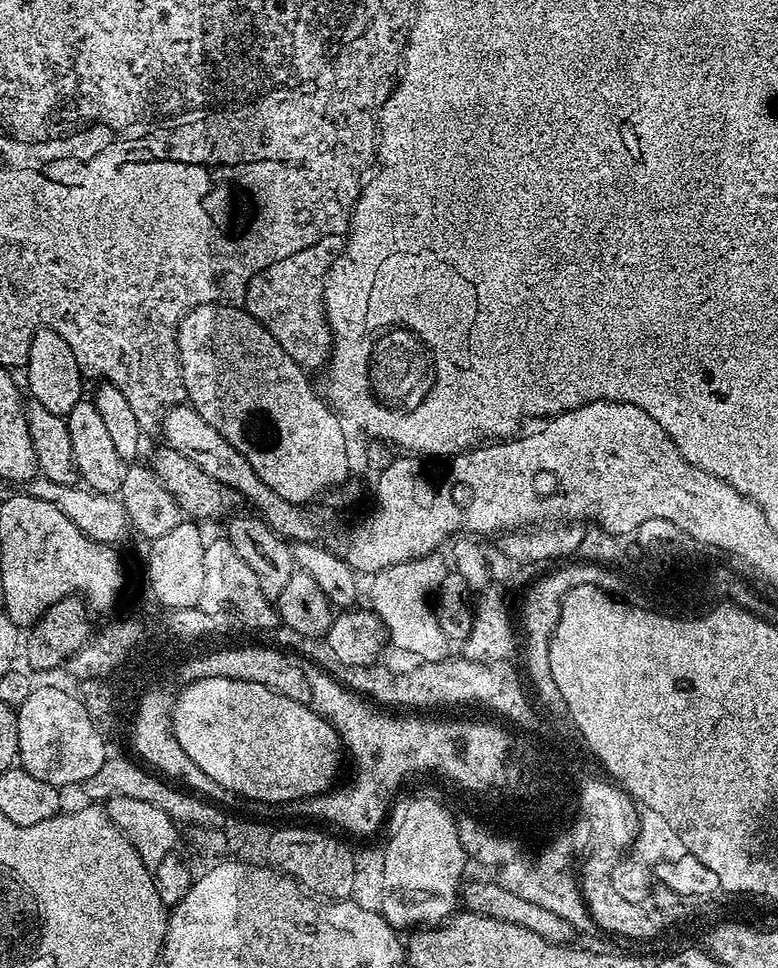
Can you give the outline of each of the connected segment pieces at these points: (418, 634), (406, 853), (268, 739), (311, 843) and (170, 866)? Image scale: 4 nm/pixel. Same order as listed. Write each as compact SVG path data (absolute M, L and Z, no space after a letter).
M433 554L420 556L417 560L404 560L400 564L384 568L371 577L372 585L368 588L369 602L367 601L367 603L370 605L371 611L380 615L380 620L386 626L391 647L401 648L404 654L417 656L420 659L442 660L449 655L450 641L439 625L439 618L436 616L436 609L432 601L437 588L449 573L449 565L444 565L440 554Z
M416 800L405 810L384 852L384 889L378 911L391 928L439 926L457 911L466 857L456 822L451 810L436 800Z
M206 678L189 683L184 689L185 692L175 697L175 708L171 711L172 732L177 736L182 750L186 752L197 763L198 766L210 774L216 782L230 791L247 799L264 801L270 805L283 806L289 801L306 799L309 796L317 796L320 793L329 791L333 787L332 779L340 768L340 754L342 756L342 745L339 734L321 717L318 713L312 712L307 704L299 704L282 694L273 692L272 689L255 684L254 682L242 682L230 678Z
M280 828L263 845L262 856L277 872L291 878L301 889L309 888L312 892L324 896L329 901L347 900L356 888L356 860L352 852L340 840L319 832L316 828Z
M110 797L106 801L106 811L117 830L138 850L138 858L142 858L146 870L150 870L158 898L162 898L165 906L175 906L188 893L194 879L194 871L188 865L189 845L185 834L180 833L181 825L150 802L141 799Z

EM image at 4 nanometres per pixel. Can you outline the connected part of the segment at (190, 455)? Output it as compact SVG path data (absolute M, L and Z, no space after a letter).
M176 405L172 408L165 409L162 420L162 430L166 440L165 445L172 448L187 458L188 461L194 462L204 474L233 493L238 492L240 495L250 498L254 492L265 493L267 488L265 483L258 478L250 462L243 458L242 454L222 437L214 426L210 426L204 418L191 408L191 405Z

